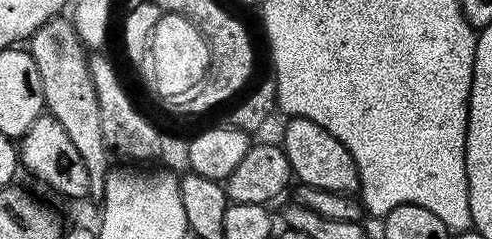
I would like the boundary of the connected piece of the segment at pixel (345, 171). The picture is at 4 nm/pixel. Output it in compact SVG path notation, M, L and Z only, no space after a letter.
M289 118L286 123L285 131L279 137L279 145L291 164L293 178L301 181L302 187L350 196L360 191L359 168L351 152L347 152L347 148L343 148L343 144L339 144L339 140L335 140L327 128L319 128L315 120L306 118Z

